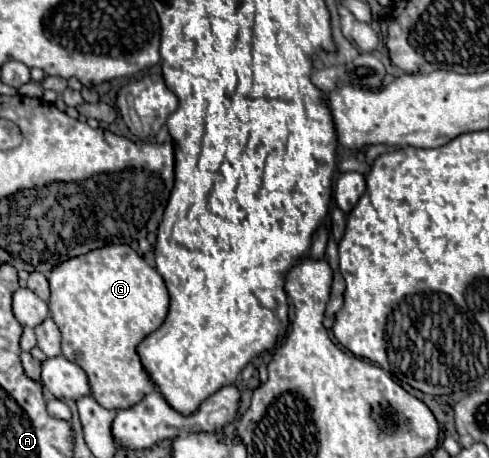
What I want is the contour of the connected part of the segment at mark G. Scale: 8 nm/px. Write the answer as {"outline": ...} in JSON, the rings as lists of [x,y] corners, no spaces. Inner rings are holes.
{"outline":[[[110,244],[58,264],[50,272],[48,282],[52,292],[48,308],[62,332],[62,354],[86,372],[94,400],[104,408],[120,410],[134,406],[142,396],[152,392],[154,386],[140,364],[136,346],[150,332],[158,330],[168,314],[168,290],[162,276],[128,244]]]}

